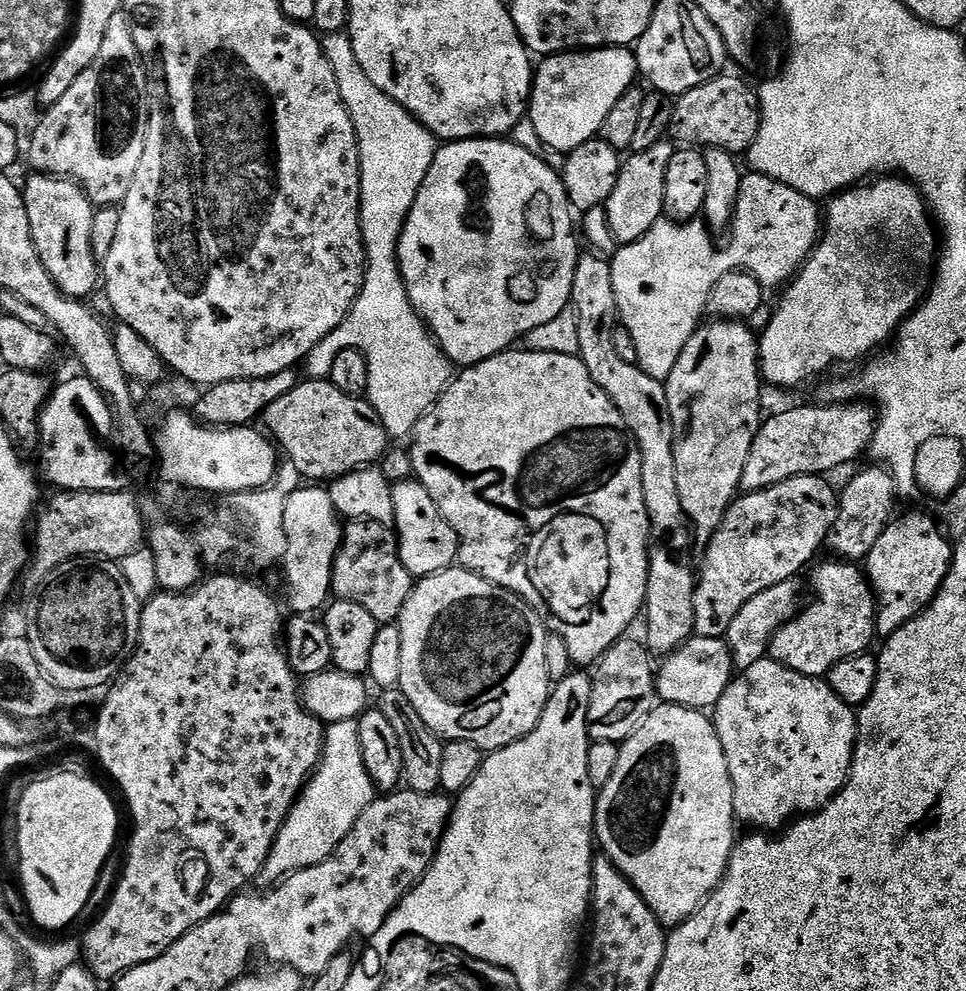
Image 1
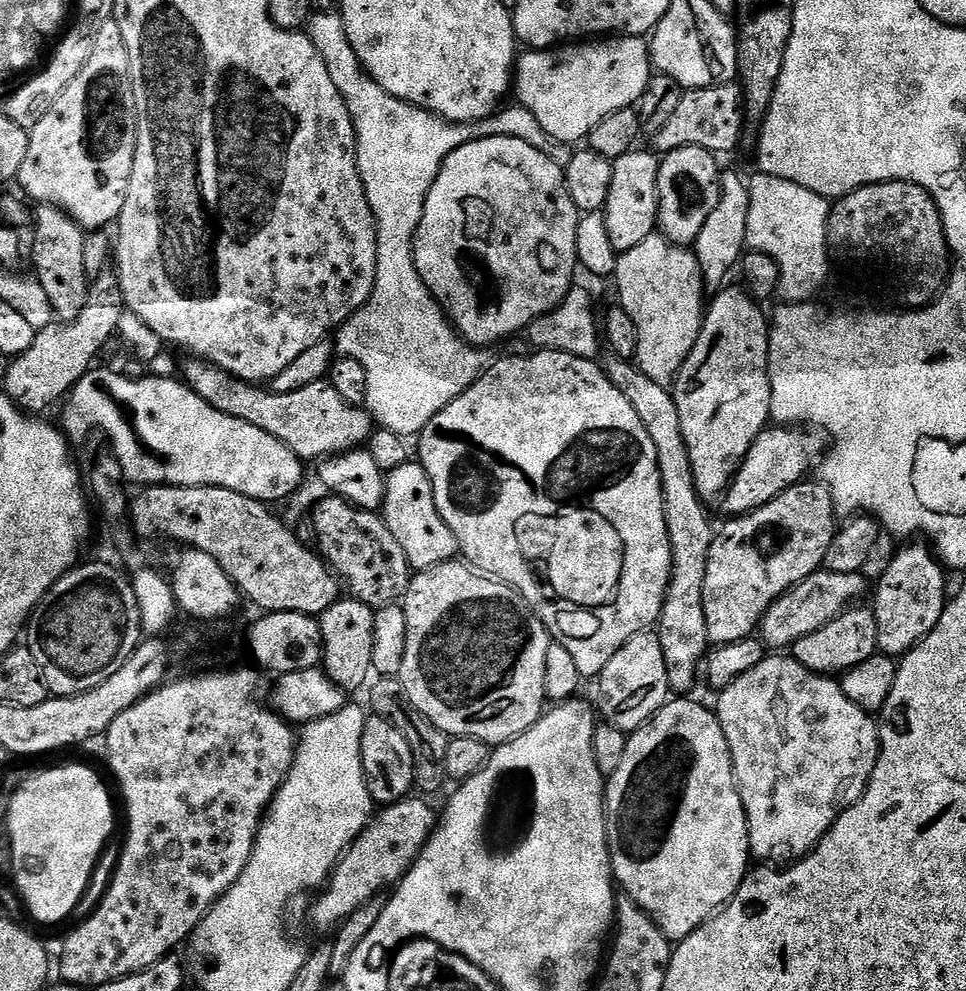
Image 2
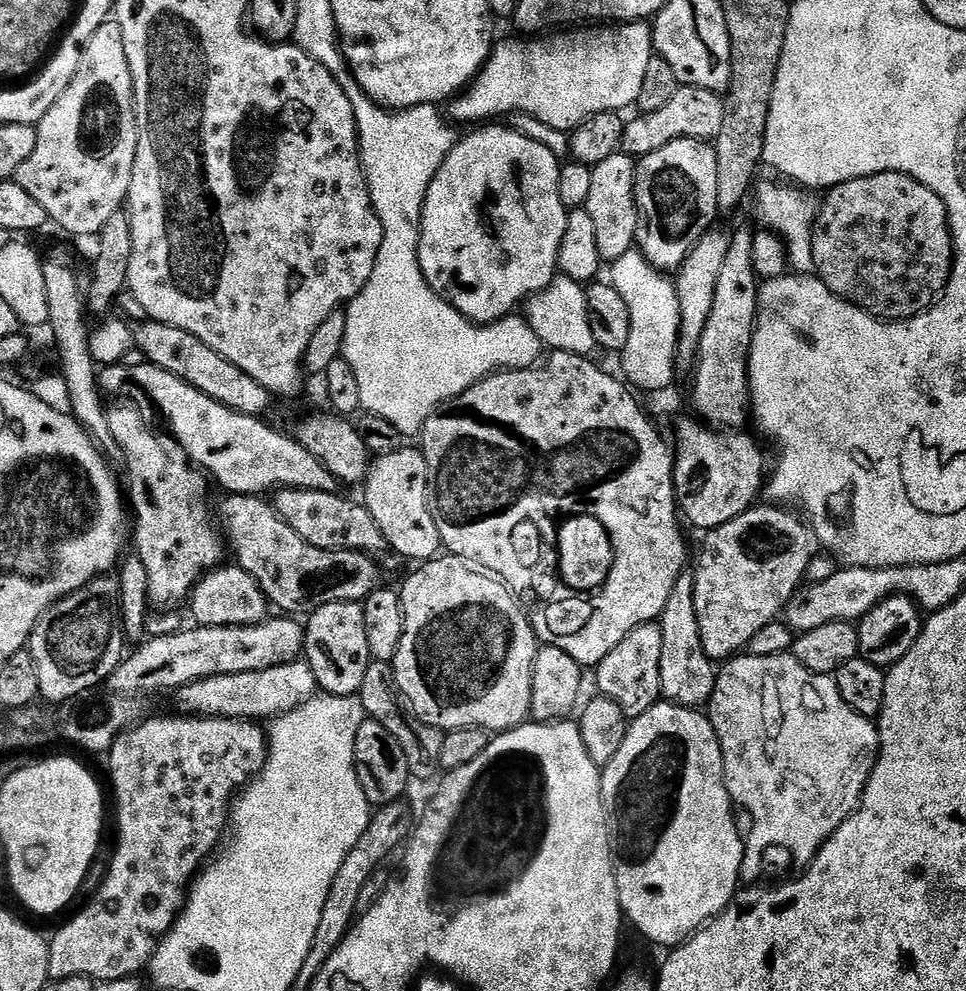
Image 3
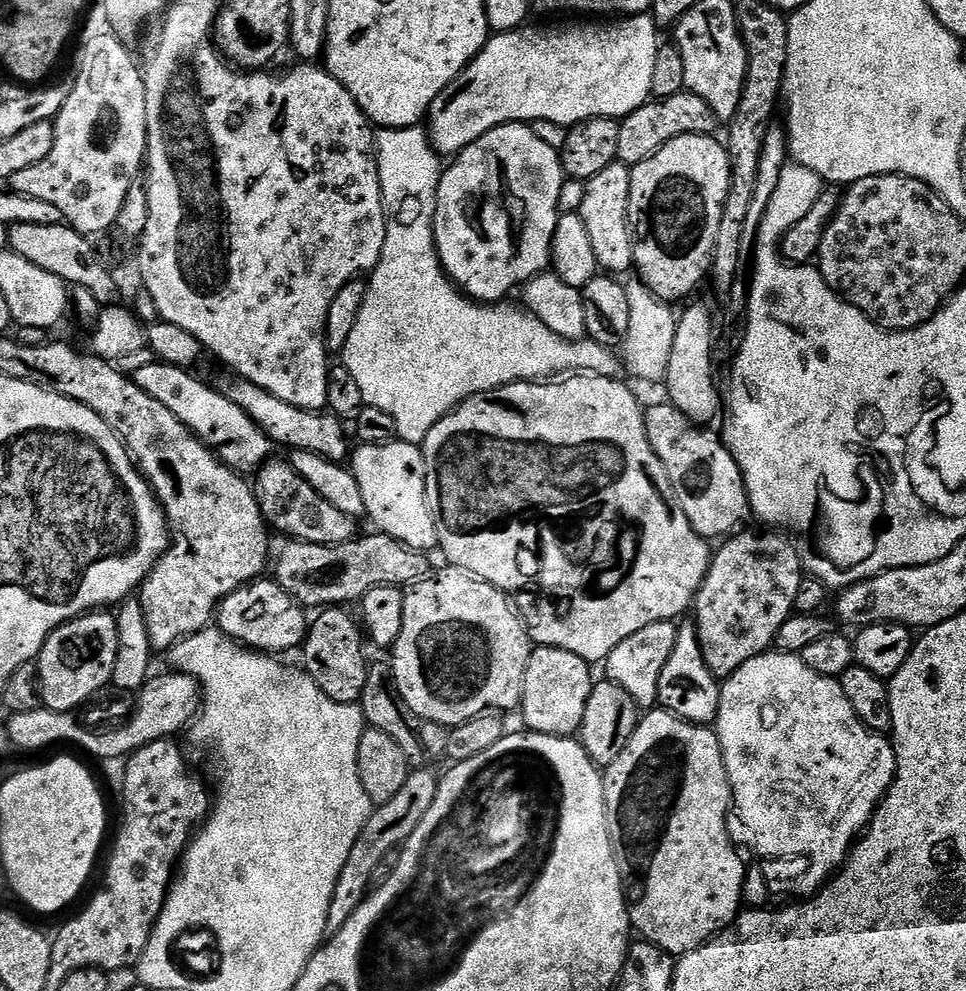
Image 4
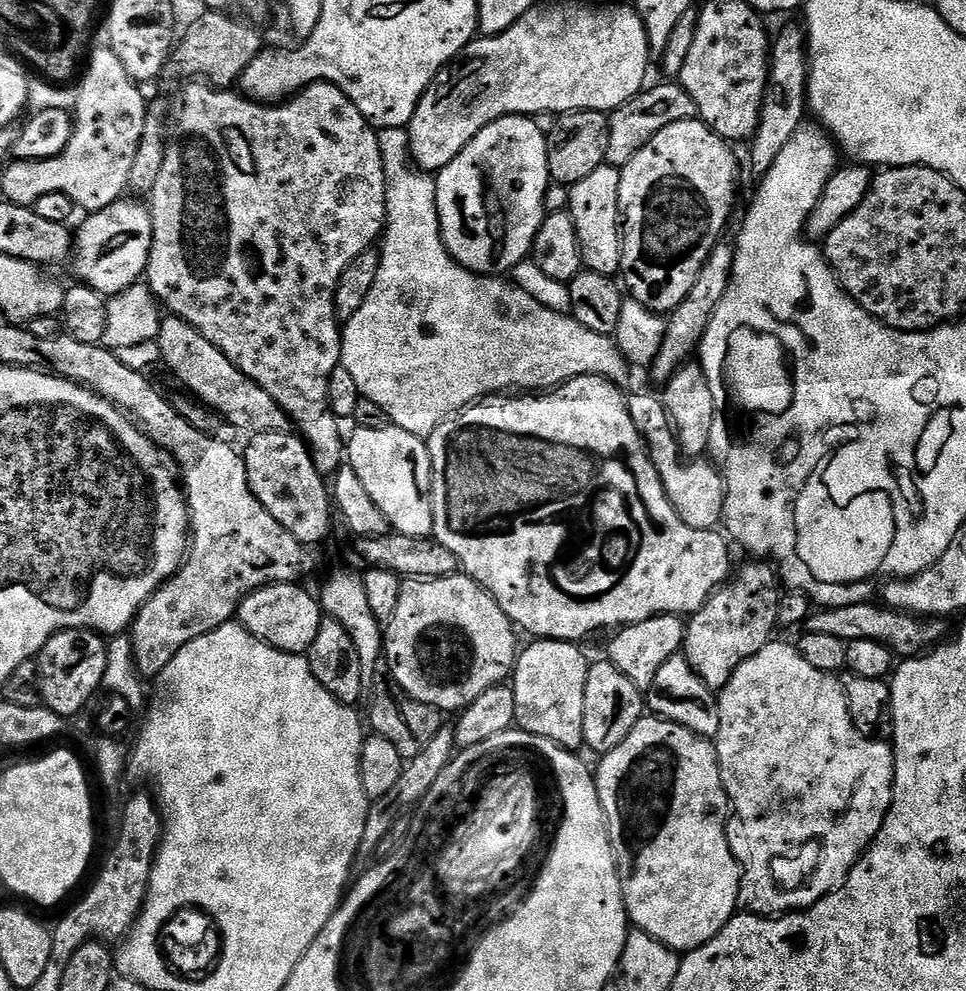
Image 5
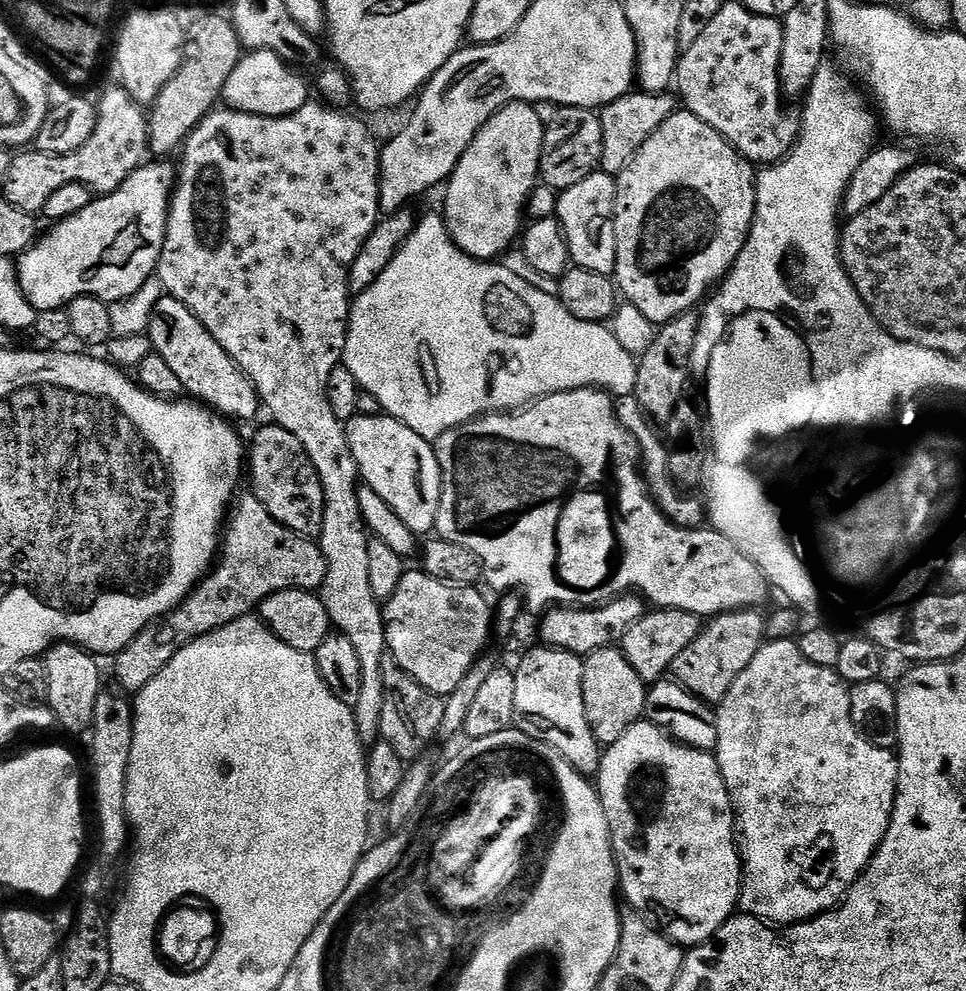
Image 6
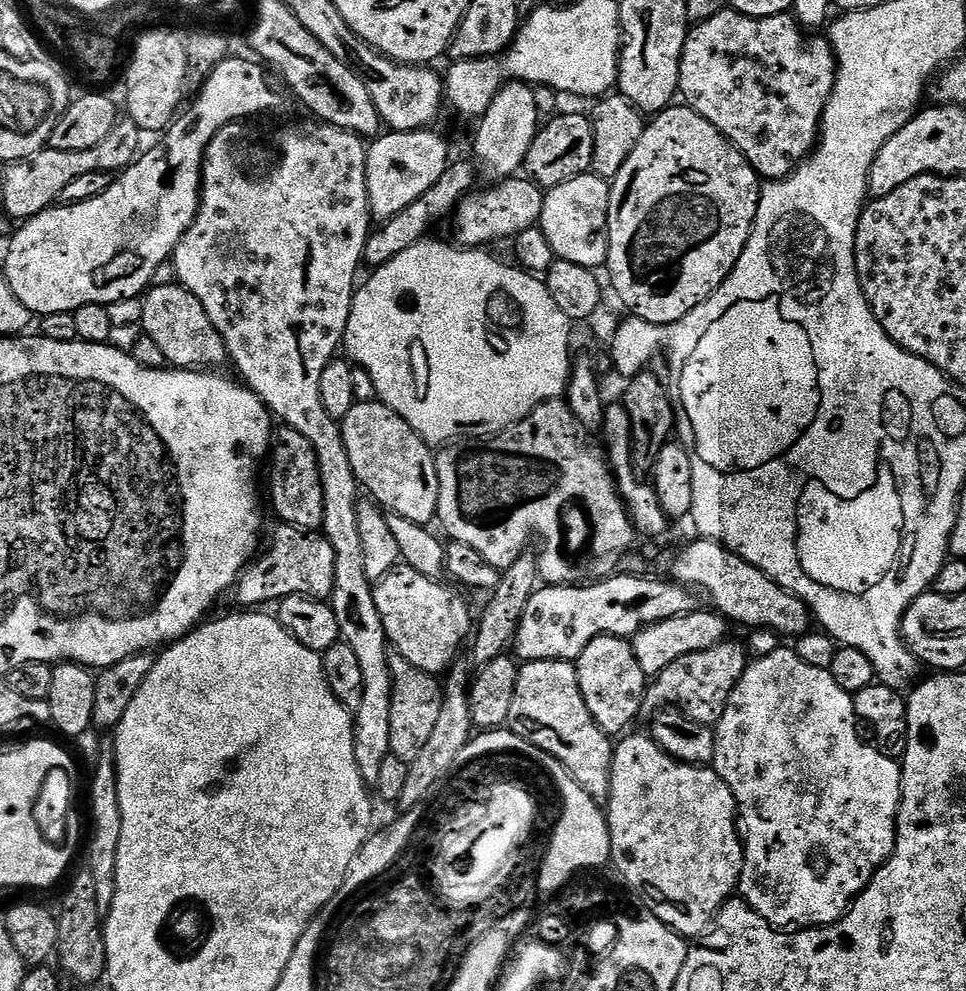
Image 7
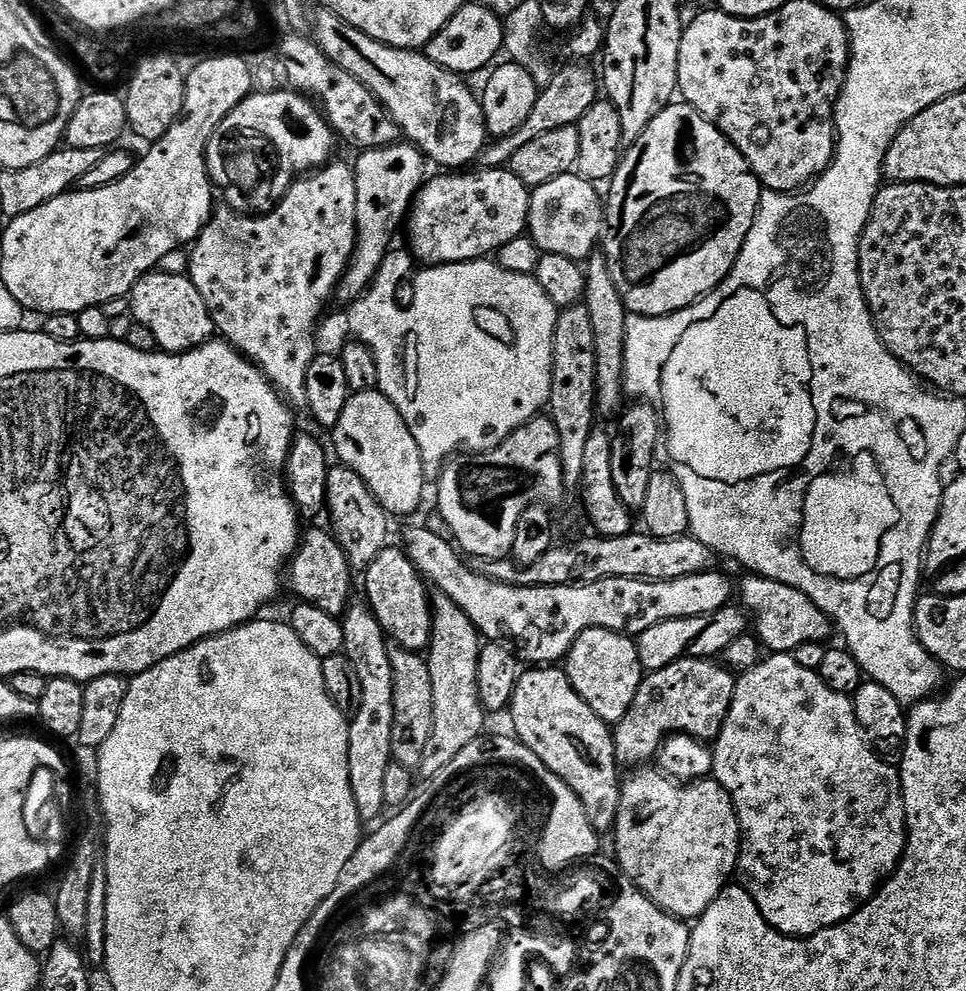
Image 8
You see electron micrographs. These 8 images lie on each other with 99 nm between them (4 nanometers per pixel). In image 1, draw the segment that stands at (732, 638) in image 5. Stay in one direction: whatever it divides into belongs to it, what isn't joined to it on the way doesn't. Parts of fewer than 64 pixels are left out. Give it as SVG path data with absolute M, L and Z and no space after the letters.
M799 476L757 492L737 495L722 518L722 526L706 544L708 553L704 556L704 569L699 569L694 594L695 635L727 637L730 622L734 622L738 610L742 610L742 606L746 606L754 594L762 594L762 590L770 590L770 586L778 586L778 582L797 579L800 571L817 559L816 551L823 544L825 547L836 521L838 492L826 481L824 476Z

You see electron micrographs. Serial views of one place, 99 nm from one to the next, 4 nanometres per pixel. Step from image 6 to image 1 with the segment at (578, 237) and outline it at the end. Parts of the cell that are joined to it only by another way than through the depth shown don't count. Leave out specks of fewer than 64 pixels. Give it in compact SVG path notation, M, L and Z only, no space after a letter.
M665 138L650 146L650 150L632 152L621 163L618 183L614 186L614 194L610 194L606 205L609 228L617 245L638 242L638 238L646 235L665 215L666 172L672 155L677 151L677 145L671 139Z

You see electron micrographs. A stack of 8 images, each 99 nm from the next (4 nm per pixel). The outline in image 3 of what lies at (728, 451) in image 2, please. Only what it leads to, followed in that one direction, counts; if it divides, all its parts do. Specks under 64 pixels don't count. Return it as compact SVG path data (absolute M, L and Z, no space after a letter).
M740 228L730 236L731 244L730 250L726 252L726 262L722 262L722 271L718 274L718 287L714 289L714 306L710 310L710 319L706 321L706 330L702 330L702 338L700 339L700 346L698 354L696 355L696 366L694 375L696 377L692 380L692 402L690 398L690 408L692 408L697 417L703 423L709 426L715 426L720 430L740 430L745 426L744 423L750 420L750 405L752 402L752 390L748 387L748 359L752 353L752 339L756 333L756 314L758 312L758 294L760 293L761 281L758 279L756 271L754 270L754 232L753 229Z

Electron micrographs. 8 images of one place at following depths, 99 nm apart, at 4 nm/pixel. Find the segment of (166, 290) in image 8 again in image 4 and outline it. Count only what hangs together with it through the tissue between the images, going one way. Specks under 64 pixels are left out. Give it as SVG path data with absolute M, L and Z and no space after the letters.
M232 378L228 385L222 388L225 396L241 408L244 413L265 432L273 445L280 444L287 450L297 452L313 452L322 458L332 460L336 464L344 464L349 459L348 436L344 433L341 417L329 414L327 411L311 412L298 406L290 406L290 402L282 402L282 398L274 398L262 386L254 386L254 382L243 378Z

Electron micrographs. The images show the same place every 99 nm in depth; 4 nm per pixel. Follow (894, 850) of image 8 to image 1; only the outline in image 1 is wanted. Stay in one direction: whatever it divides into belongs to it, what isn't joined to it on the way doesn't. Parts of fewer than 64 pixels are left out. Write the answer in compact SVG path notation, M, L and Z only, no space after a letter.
M765 658L743 669L716 703L714 723L730 766L737 821L745 820L756 827L753 829L780 830L789 822L826 807L844 789L852 771L858 731L853 705L842 702L827 679L803 676L777 660Z

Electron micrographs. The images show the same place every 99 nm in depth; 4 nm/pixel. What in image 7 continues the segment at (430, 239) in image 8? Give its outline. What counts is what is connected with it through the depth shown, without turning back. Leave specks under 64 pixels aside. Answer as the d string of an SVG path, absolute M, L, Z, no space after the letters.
M509 178L493 183L492 188L473 190L456 205L456 240L457 245L465 248L483 249L492 246L495 240L514 238L522 230L537 227L544 205L545 189L539 188L527 178Z

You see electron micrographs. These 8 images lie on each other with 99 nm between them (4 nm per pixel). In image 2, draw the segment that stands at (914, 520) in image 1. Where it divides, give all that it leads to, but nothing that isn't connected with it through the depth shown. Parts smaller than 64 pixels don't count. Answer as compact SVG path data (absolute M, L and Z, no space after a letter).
M923 543L909 544L912 545L902 549L885 566L884 573L876 584L876 593L872 596L872 608L870 607L870 624L874 629L875 651L889 658L903 656L916 641L925 636L936 623L946 603L945 569L940 561L930 555L929 549Z

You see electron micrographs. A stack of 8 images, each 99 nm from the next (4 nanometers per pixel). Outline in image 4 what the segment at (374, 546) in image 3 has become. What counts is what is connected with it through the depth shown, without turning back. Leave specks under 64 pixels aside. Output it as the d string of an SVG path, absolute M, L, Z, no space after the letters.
M276 459L264 460L255 473L256 480L254 479L256 501L269 529L293 540L311 544L345 544L357 535L357 521L353 517L330 506L330 502L326 502L326 498L322 498L322 494L318 494L318 490L310 486L310 482L306 482L306 478L292 469L287 459Z

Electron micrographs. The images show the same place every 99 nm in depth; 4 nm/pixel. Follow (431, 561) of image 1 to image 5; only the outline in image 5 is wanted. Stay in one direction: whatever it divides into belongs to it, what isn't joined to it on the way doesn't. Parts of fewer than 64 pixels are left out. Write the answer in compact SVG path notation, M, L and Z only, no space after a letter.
M395 426L382 430L356 428L353 433L346 440L347 467L358 474L374 506L386 514L389 529L410 538L431 537L434 518L430 496L432 471L427 443L421 437Z

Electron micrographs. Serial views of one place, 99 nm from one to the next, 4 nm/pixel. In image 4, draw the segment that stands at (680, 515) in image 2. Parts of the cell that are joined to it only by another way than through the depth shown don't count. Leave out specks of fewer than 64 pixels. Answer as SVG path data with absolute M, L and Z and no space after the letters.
M681 623L677 627L674 648L670 650L670 658L666 658L666 666L662 666L662 674L658 678L656 698L663 711L672 712L678 718L689 720L691 724L715 725L720 705L720 684L700 656L695 623Z

